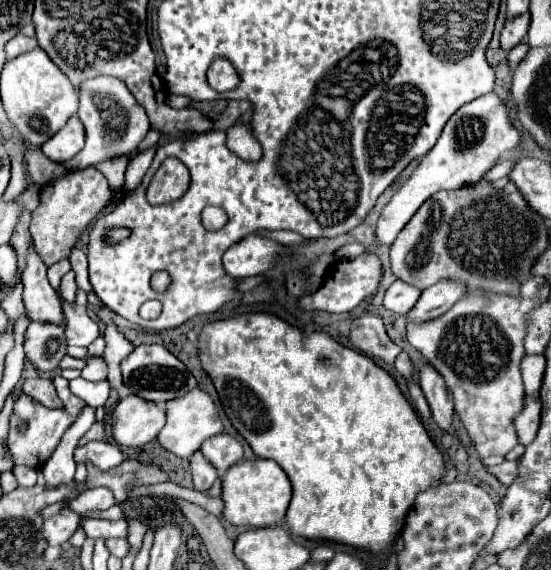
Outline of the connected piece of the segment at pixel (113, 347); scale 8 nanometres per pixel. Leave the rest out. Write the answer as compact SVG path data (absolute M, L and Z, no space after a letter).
M107 325L107 331L105 331L103 339L105 339L103 359L105 359L107 367L109 367L109 377L107 377L107 381L109 381L109 385L113 385L113 387L111 387L111 397L109 397L109 401L105 403L105 419L103 419L103 421L107 421L109 411L111 411L111 409L115 407L115 403L119 401L117 389L123 385L119 365L121 365L121 361L133 351L133 345L123 337L123 333L117 331L115 325Z

